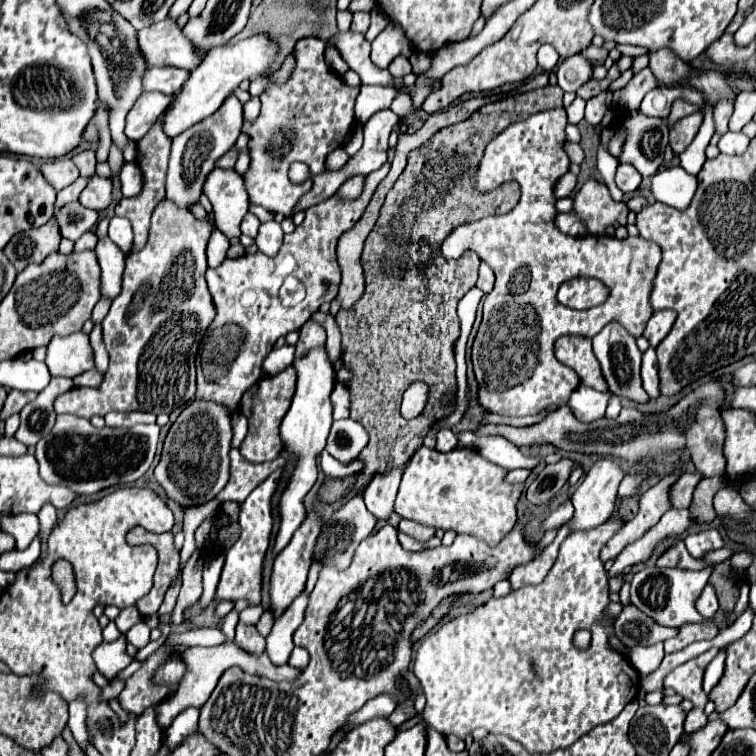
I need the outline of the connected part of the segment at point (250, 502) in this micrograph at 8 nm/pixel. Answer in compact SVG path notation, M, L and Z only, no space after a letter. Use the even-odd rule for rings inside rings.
M285 468L275 470L265 482L261 482L241 504L239 524L241 524L241 536L239 540L227 550L225 554L225 566L221 572L221 580L217 586L217 600L249 600L249 604L261 602L261 578L263 578L263 560L265 552L269 548L271 530L273 530L273 506L271 498L277 490L277 484L281 480Z

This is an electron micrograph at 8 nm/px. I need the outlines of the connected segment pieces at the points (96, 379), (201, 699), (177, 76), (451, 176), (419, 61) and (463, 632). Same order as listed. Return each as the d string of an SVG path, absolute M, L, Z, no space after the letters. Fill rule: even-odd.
M95 366L73 380L75 388L83 388L83 386L89 386L89 388L93 386L93 388L95 388L95 386L99 386L101 382L103 382L103 372L99 372Z
M235 642L221 644L221 646L213 646L213 648L199 648L199 646L189 648L189 650L183 652L183 662L185 662L187 670L185 670L185 674L183 674L183 678L179 682L177 692L171 698L167 698L163 704L157 706L157 724L159 724L161 730L167 730L171 726L171 722L175 720L175 716L181 714L183 710L187 710L187 708L201 708L209 700L209 696L211 696L213 688L217 686L219 678L223 676L223 672L227 668L231 668L231 666L239 666L241 670L245 670L249 674L265 676L269 680L293 680L299 674L299 670L291 668L289 664L275 666L269 660L267 652L263 652L263 654L249 654L243 648L239 648Z
M161 66L161 68L149 68L145 72L145 82L143 82L143 90L151 92L151 90L159 90L167 96L173 96L181 90L181 86L185 84L185 80L189 78L189 72L183 68L175 68L175 66Z
M551 84L525 94L515 94L485 104L465 122L439 130L429 142L409 154L407 166L387 192L379 220L361 254L365 292L349 310L337 312L337 324L343 334L341 360L353 372L349 386L351 418L359 420L371 436L361 452L361 458L365 460L363 476L357 484L327 480L319 490L319 502L329 504L339 500L343 494L337 494L337 486L353 486L361 490L377 470L385 470L385 466L401 466L401 462L421 446L425 426L429 426L429 418L437 414L441 394L445 390L455 392L453 348L459 338L457 304L475 286L481 260L475 252L465 252L459 260L443 260L437 256L437 262L431 262L425 272L419 272L417 244L425 238L437 250L441 240L459 224L509 212L519 198L519 186L515 182L505 182L493 192L475 190L475 174L481 154L507 126L561 104L563 90ZM417 380L429 384L429 402L415 420L405 420L399 414L401 394Z
M413 52L413 54L409 56L409 62L411 62L413 74L421 74L425 68L429 68L431 56L429 56L429 54L421 54L421 52Z
M611 516L611 520L607 520L605 524L593 528L593 530L585 530L585 532L579 532L581 538L573 538L567 536L559 548L559 558L557 562L553 564L553 568L549 570L547 578L537 584L537 586L525 586L517 592L511 592L503 598L493 598L489 600L485 606L479 606L473 614L465 614L465 616L457 616L457 618L451 618L447 622L441 624L439 630L435 630L431 636L425 636L423 638L423 644L419 646L417 650L417 656L415 656L415 664L413 664L413 674L417 676L425 696L427 696L427 706L425 706L425 714L423 714L423 720L435 728L437 732L441 732L443 736L445 734L457 734L459 738L465 738L469 732L473 732L475 728L485 728L487 732L493 732L493 734L505 734L513 740L517 740L519 744L523 744L529 752L539 752L539 754L545 754L545 752L553 752L553 750L559 750L559 748L567 748L571 746L575 740L579 740L583 734L587 734L589 730L593 730L595 726L599 724L605 724L605 722L611 722L623 708L625 704L629 704L631 700L635 700L637 696L637 690L639 690L639 674L637 670L619 654L619 652L613 652L609 648L609 636L611 636L611 626L613 626L613 620L603 620L603 610L607 608L607 604L611 602L609 600L609 578L607 578L607 572L603 568L603 562L599 560L599 552L601 548L605 546L605 542L611 538L611 534L617 532L617 528L621 528L625 522L621 516ZM577 630L591 630L591 644L589 648L577 648L573 644L573 634Z

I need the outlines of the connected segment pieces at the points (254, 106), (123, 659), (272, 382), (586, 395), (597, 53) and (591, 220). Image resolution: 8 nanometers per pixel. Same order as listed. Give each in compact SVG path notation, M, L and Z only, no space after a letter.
M252 97L243 105L243 114L246 120L252 121L257 118L260 113L261 102L259 97Z
M117 638L115 642L101 642L93 650L93 662L97 670L111 682L121 670L125 670L133 658L125 650L125 638Z
M289 366L285 368L281 374L277 376L263 376L255 386L251 386L251 390L245 394L245 398L241 398L241 414L247 416L249 420L249 432L241 444L241 454L249 460L249 462L267 462L267 460L275 460L283 446L283 440L279 436L279 424L283 414L289 410L289 402L295 394L295 368Z
M579 386L575 394L571 394L567 406L571 408L571 412L575 414L577 420L581 422L593 422L605 416L605 408L607 408L607 400L609 400L609 392L597 392L585 386Z
M589 46L580 52L581 56L585 56L591 62L603 62L609 56L609 51L603 47Z
M589 178L573 200L573 212L585 222L589 234L605 234L605 228L617 224L623 206L615 204L605 184Z

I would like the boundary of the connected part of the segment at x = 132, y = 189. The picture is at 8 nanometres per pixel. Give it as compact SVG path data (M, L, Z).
M129 162L121 170L121 186L123 186L123 196L133 198L135 194L139 196L139 190L143 188L143 176L141 170L135 162Z

